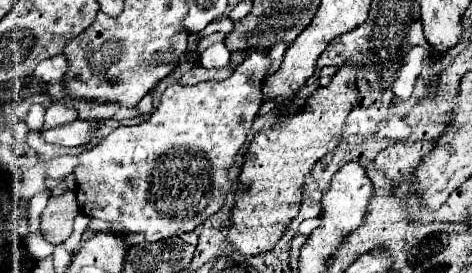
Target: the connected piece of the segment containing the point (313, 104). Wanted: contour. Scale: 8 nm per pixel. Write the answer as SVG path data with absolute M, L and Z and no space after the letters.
M346 62L330 86L320 86L306 100L306 106L300 114L292 118L280 116L278 124L256 134L248 152L244 154L244 166L240 172L242 184L246 184L250 190L236 194L236 206L230 218L232 226L228 230L228 240L244 256L268 252L278 244L290 220L300 212L304 178L324 154L332 152L340 144L344 120L356 98L356 66L354 62Z

